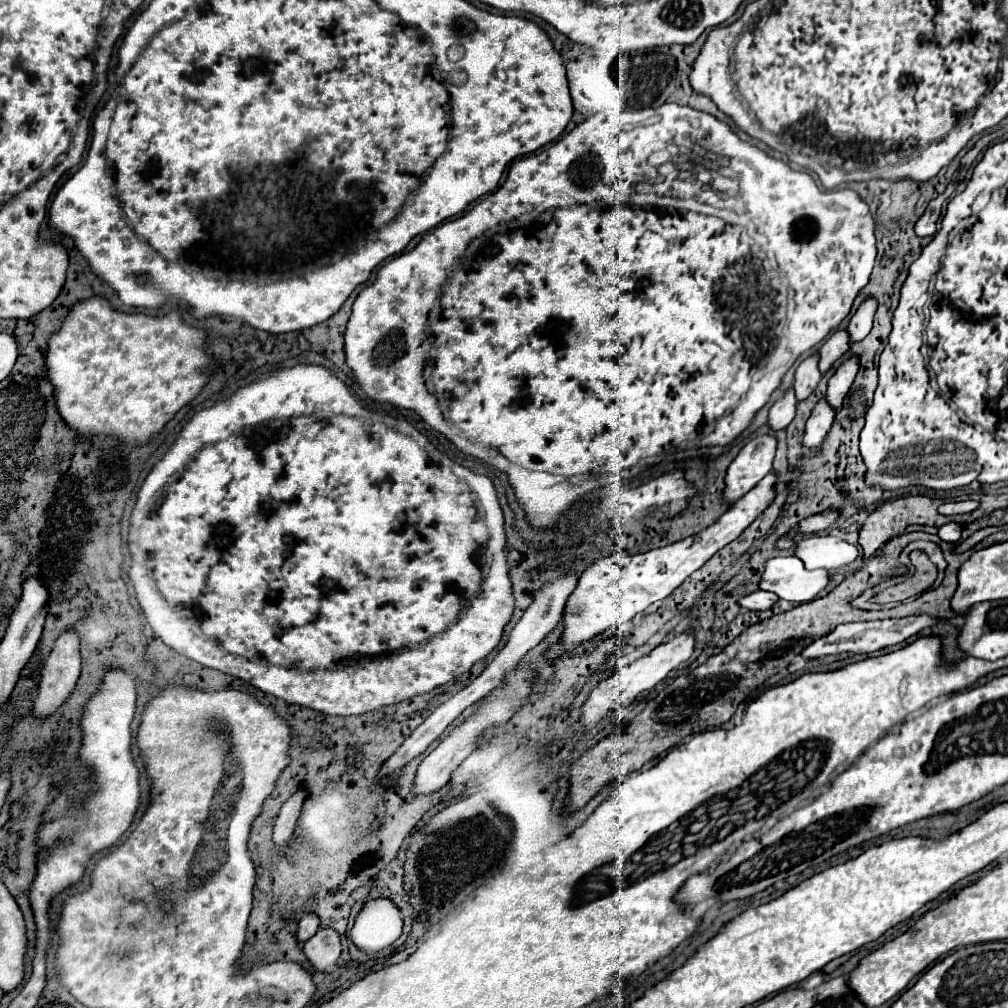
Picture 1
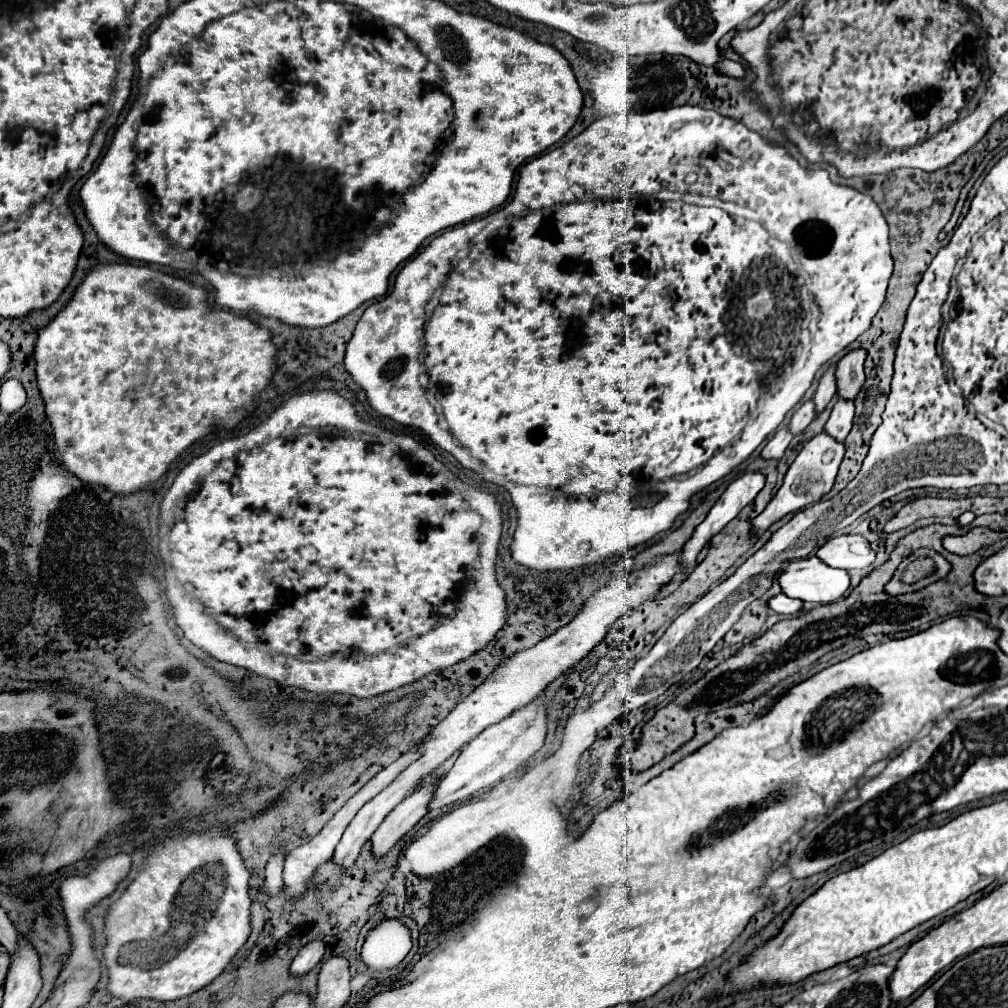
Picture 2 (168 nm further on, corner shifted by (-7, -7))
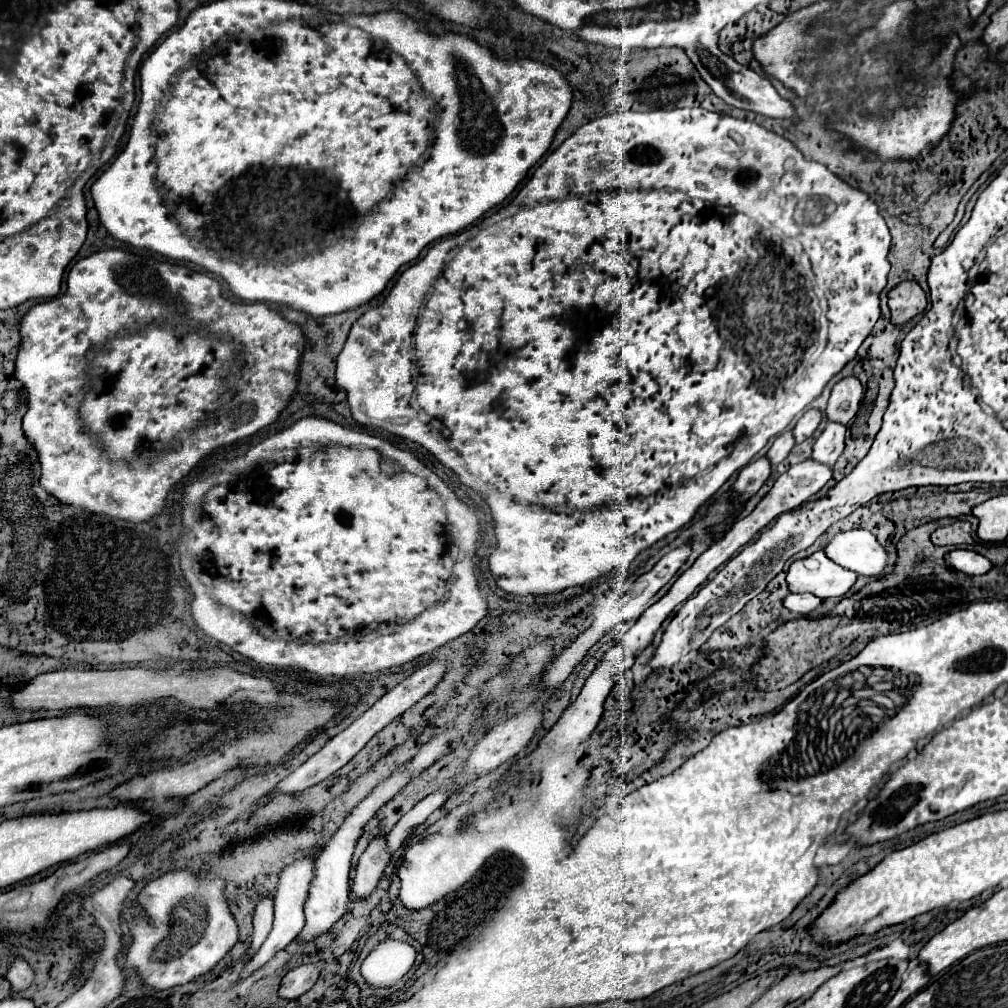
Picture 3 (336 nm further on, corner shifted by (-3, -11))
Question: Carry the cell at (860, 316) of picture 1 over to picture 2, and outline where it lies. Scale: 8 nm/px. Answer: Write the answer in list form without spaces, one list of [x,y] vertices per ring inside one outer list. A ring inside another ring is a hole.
[[[864,350],[848,352],[836,364],[836,394],[840,400],[856,400],[864,386]]]

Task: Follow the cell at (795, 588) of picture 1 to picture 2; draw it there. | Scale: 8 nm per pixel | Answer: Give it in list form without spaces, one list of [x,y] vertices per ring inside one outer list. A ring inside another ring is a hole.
[[[808,556],[804,560],[794,560],[778,576],[778,582],[782,592],[790,598],[830,604],[846,594],[850,586],[850,576],[846,570],[824,566],[820,558]]]

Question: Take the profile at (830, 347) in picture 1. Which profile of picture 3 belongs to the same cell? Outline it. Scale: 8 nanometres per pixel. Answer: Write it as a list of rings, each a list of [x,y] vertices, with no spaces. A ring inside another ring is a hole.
[[[810,408],[808,412],[802,414],[802,418],[798,420],[798,424],[794,426],[794,438],[796,442],[802,442],[806,438],[810,438],[814,434],[814,430],[818,428],[822,420],[822,412],[818,408]]]

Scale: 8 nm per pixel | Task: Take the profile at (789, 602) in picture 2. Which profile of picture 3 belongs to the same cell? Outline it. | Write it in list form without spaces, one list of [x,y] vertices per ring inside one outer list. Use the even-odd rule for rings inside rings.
[[[788,594],[788,596],[782,600],[782,604],[784,604],[790,612],[796,612],[796,614],[806,616],[806,614],[814,612],[814,610],[822,604],[822,600],[816,598],[814,594]]]

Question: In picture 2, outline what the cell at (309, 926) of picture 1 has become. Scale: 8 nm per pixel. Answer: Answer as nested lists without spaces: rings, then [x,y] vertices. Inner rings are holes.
[[[312,940],[308,942],[300,952],[298,956],[294,958],[294,962],[290,964],[290,974],[292,976],[304,976],[308,974],[324,956],[324,942],[320,940]]]

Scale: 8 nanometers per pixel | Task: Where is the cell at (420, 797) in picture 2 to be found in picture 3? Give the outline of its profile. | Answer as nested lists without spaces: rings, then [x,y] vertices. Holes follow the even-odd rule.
[[[380,834],[372,838],[372,842],[358,860],[356,878],[352,882],[352,896],[366,898],[366,894],[370,894],[376,888],[388,862],[390,862],[390,852],[386,846],[386,834]]]

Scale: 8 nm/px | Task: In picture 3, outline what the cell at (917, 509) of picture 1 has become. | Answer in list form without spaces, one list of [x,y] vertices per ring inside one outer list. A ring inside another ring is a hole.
[[[954,522],[950,526],[942,526],[932,534],[932,542],[936,546],[964,546],[972,544],[970,524],[968,522]]]

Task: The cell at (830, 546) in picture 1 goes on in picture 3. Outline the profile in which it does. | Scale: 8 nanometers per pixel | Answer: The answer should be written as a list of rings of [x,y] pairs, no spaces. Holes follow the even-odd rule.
[[[848,530],[836,534],[824,552],[832,562],[846,570],[850,570],[850,564],[854,564],[852,572],[864,576],[882,572],[888,560],[886,550],[868,530]]]

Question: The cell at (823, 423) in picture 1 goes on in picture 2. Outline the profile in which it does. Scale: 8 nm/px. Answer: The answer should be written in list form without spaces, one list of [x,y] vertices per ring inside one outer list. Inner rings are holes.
[[[818,434],[814,436],[810,442],[804,444],[802,452],[798,454],[798,458],[792,462],[792,466],[788,468],[786,476],[784,476],[784,484],[778,488],[778,492],[772,496],[772,500],[768,502],[768,506],[756,516],[752,518],[752,534],[764,532],[768,526],[772,526],[776,520],[780,520],[782,516],[790,514],[790,512],[798,512],[814,502],[818,502],[824,494],[830,492],[830,488],[834,486],[836,474],[838,474],[838,466],[844,458],[844,444],[834,442],[828,434]]]

